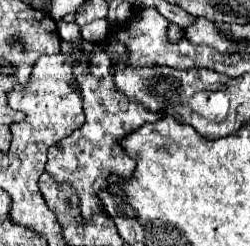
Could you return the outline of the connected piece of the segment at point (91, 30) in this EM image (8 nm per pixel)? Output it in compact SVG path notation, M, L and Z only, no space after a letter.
M98 19L91 24L80 27L80 34L86 41L100 43L105 40L109 27L107 19Z

